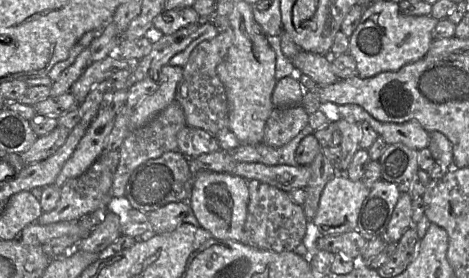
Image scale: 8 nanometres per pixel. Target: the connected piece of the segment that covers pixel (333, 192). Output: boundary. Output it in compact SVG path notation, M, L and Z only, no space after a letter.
M336 173L324 187L313 219L321 235L336 235L355 230L361 205L370 190L362 180L352 181L346 174Z

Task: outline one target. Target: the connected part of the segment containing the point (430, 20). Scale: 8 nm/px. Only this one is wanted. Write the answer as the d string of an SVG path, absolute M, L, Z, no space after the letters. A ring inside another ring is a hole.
M379 1L366 7L358 27L349 38L349 53L356 61L358 76L366 79L382 72L398 71L426 57L438 22L432 15L404 15L399 4L392 1Z

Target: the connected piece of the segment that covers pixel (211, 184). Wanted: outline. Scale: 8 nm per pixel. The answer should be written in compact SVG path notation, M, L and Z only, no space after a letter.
M197 171L188 202L200 227L219 239L241 240L249 203L248 180L231 173Z

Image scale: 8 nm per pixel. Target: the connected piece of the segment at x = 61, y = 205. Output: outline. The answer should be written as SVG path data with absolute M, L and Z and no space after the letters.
M119 149L102 152L83 174L65 181L60 188L60 198L56 206L48 212L43 212L36 222L40 225L48 225L79 220L86 215L112 208L115 205L115 200L110 191L119 159Z

